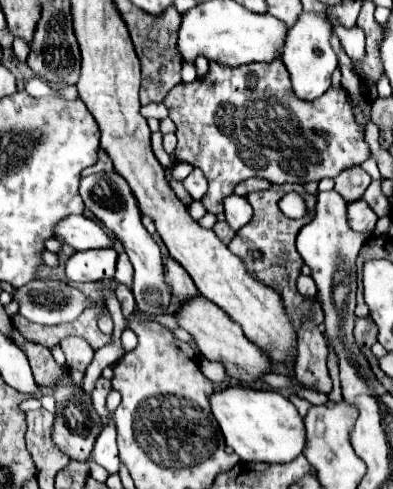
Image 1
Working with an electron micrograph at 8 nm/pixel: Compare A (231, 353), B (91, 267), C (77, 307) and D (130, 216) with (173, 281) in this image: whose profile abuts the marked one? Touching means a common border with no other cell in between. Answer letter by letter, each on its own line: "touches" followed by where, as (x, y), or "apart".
A: touches (183, 300)
B: apart
C: apart
D: touches (167, 286)

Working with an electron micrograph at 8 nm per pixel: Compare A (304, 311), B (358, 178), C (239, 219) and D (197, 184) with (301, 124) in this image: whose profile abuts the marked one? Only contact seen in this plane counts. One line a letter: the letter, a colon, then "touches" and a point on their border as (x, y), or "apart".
A: touches (288, 182)
B: touches (347, 168)
C: touches (223, 203)
D: touches (205, 178)

